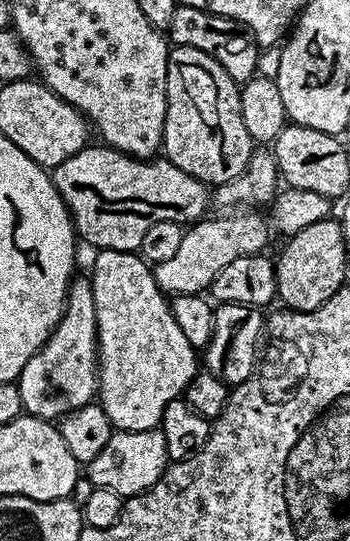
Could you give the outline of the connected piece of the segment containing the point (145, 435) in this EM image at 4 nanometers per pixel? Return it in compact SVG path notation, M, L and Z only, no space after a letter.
M160 427L142 432L117 430L107 442L107 446L103 446L103 450L99 450L99 454L95 454L95 458L91 458L87 465L90 480L88 483L94 488L115 490L115 494L123 498L137 496L155 486L155 482L159 482L159 478L170 463L167 438L163 438Z

